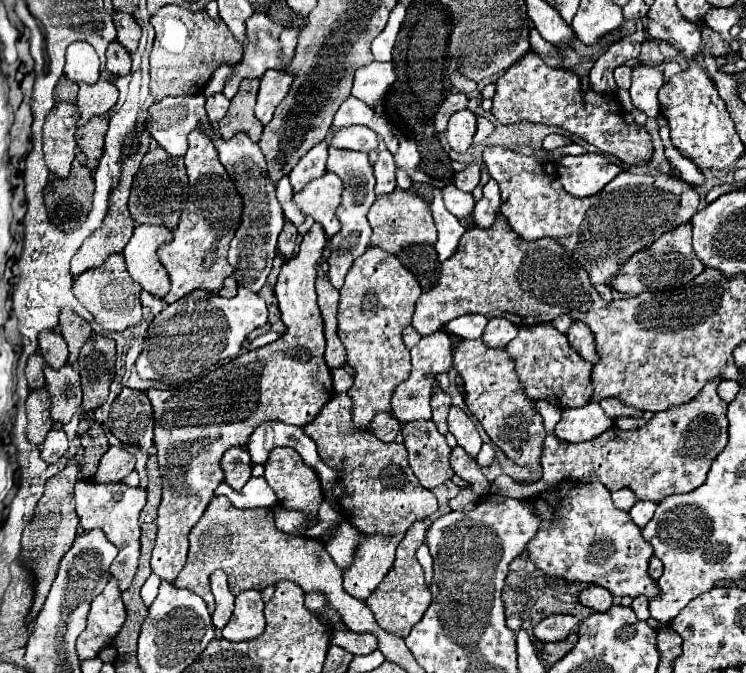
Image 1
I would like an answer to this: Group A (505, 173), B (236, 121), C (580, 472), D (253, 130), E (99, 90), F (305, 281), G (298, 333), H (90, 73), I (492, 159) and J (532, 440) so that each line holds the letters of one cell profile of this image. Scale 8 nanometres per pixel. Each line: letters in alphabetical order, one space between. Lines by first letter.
A I
B D
C
E
F G
H
J

